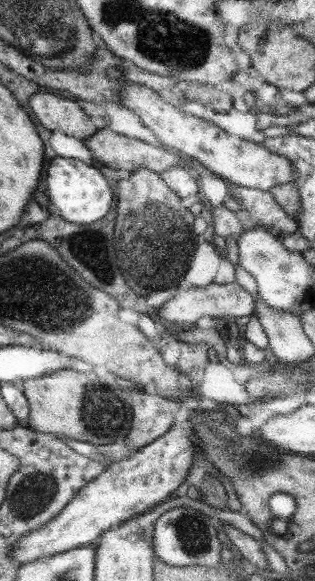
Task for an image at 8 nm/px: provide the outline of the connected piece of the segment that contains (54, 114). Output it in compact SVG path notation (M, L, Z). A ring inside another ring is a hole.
M38 91L29 97L29 101L37 124L50 132L59 130L68 136L83 140L98 130L77 102L63 96Z

